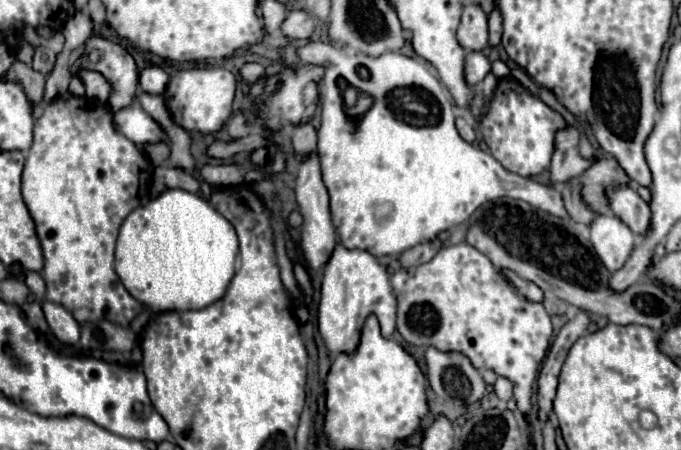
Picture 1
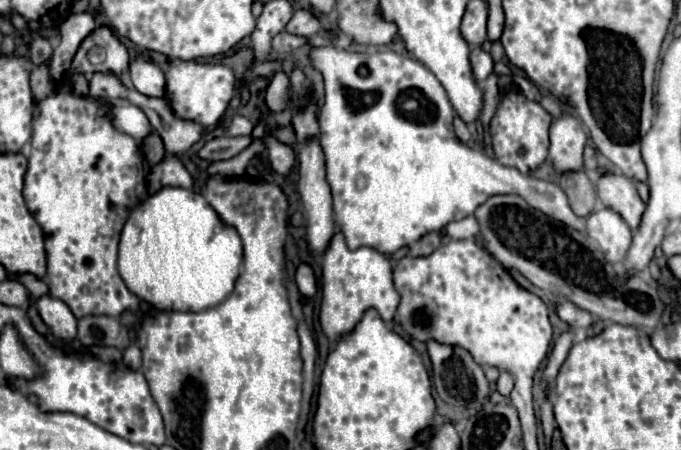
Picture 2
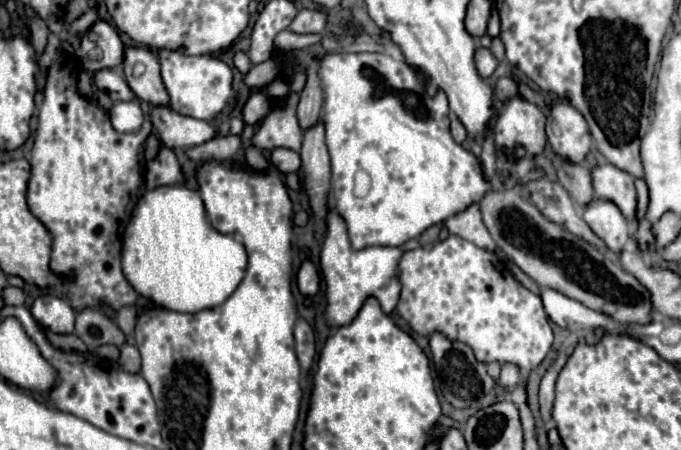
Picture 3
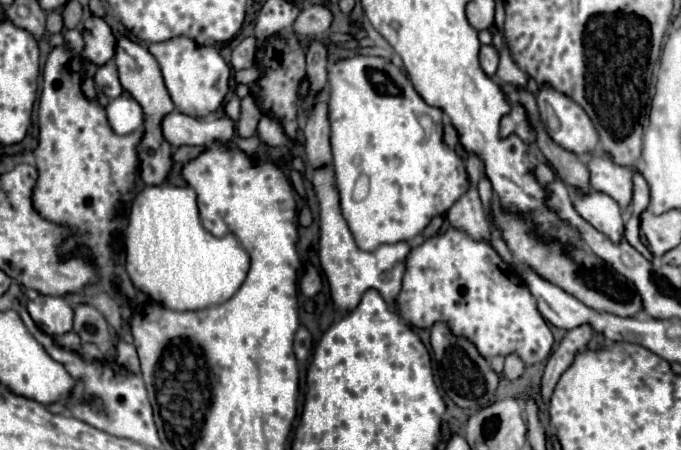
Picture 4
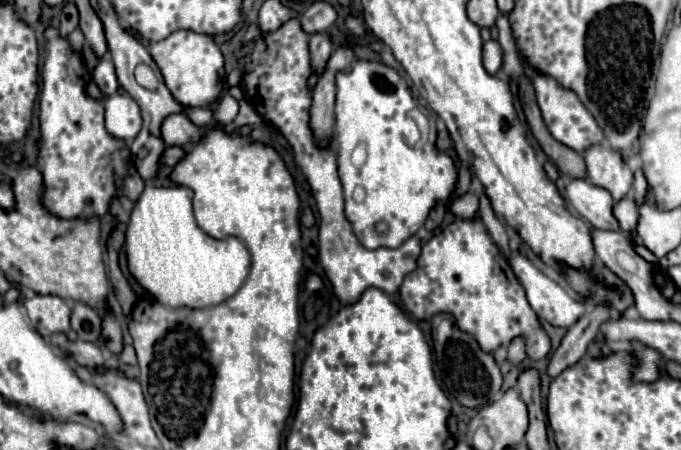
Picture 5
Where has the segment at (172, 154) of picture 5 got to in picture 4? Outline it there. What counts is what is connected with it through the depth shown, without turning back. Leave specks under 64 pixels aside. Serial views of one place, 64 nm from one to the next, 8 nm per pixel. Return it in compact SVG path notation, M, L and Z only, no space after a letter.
M180 146L180 148L176 148L174 150L174 154L172 154L172 160L174 162L180 162L180 164L184 164L184 162L188 162L188 160L192 160L196 154L200 154L204 148L200 146Z

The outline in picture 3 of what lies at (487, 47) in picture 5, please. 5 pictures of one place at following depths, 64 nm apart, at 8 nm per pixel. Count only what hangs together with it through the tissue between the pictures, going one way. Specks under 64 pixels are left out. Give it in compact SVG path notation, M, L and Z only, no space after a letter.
M478 48L476 50L476 68L478 68L478 72L480 72L480 76L482 78L490 78L492 74L494 74L494 70L496 70L496 66L498 66L498 60L492 56L492 52L488 50L488 48Z

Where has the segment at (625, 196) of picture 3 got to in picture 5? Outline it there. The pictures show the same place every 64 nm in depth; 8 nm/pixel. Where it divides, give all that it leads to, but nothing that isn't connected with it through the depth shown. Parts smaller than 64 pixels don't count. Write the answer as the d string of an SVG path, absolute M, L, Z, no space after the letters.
M596 144L584 152L584 160L588 182L606 188L614 200L626 196L632 186L632 170L614 148L602 148Z

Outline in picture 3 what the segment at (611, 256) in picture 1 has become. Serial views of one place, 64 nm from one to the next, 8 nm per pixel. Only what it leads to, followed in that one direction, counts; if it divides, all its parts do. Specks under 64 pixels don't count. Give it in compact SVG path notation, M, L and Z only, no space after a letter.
M594 198L590 204L582 208L582 218L594 230L594 234L600 236L606 242L606 246L616 254L630 240L632 228L628 220L624 220L620 208L616 208L616 204L612 204L610 200Z

